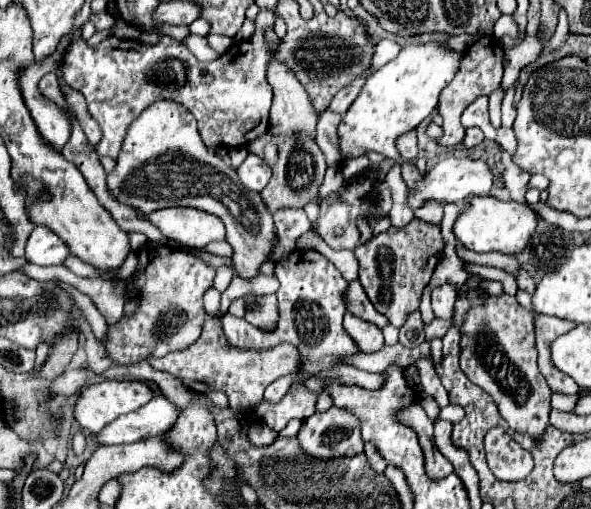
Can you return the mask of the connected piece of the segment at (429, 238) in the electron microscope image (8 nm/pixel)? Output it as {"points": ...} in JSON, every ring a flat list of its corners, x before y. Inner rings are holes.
{"points":[[413,219,405,227,393,227,393,235,379,233,355,249,359,261,359,281,371,303,387,315,389,323,401,327,407,317,419,309,423,287,429,283,435,265,443,253,441,227]]}

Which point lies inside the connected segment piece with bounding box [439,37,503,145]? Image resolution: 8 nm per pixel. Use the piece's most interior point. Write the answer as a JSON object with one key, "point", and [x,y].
{"point":[481,70]}

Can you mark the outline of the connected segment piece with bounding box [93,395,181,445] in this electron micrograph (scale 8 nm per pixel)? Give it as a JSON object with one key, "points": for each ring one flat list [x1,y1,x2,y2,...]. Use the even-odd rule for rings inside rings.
{"points":[[157,395,139,411,123,415,109,423,109,427,103,427,97,435,93,435,93,441,97,441,97,445,117,445,157,437,169,431,179,417,181,409,165,395]]}

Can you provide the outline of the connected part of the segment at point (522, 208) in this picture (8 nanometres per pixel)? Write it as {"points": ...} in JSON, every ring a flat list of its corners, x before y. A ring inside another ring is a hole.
{"points":[[473,197,471,207,461,211,453,233,467,249,477,253,489,253,499,251,503,255,517,255,527,247,527,241,531,239,535,227,537,227,539,215,525,203,517,201,501,201,495,197]]}

